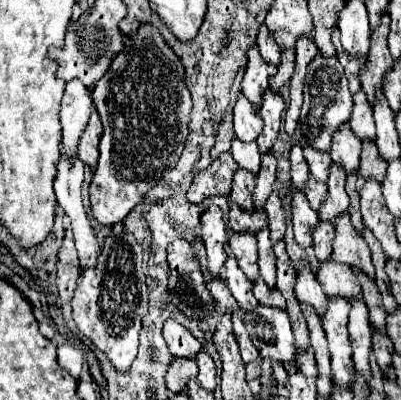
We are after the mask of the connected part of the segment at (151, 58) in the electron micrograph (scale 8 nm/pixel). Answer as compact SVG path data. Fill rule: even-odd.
M149 24L139 26L135 36L125 38L127 44L123 52L115 56L111 68L93 90L93 102L103 122L103 136L99 144L99 164L89 184L89 200L91 216L101 226L113 226L127 218L127 214L143 200L147 190L151 190L163 178L163 174L179 162L189 132L187 122L191 116L191 94L183 80L183 64L179 62L175 52L163 42L157 28Z

